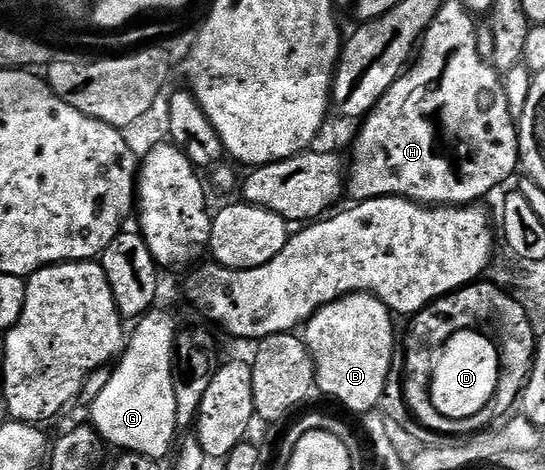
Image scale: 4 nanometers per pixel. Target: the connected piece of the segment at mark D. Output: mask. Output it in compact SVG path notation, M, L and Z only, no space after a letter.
M481 330L456 332L445 343L433 367L433 381L429 387L431 402L435 402L435 410L439 410L439 414L451 422L472 420L480 417L480 412L488 404L490 407L494 403L500 380L501 354L497 351L496 343Z

